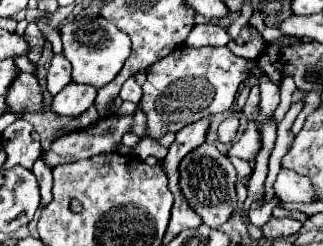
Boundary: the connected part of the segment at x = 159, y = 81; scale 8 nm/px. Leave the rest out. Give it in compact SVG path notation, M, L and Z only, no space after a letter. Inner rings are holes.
M181 47L173 51L173 55L167 55L165 59L161 59L161 63L149 67L147 81L143 85L143 97L139 105L147 113L149 137L161 139L165 133L169 131L177 133L185 125L195 123L205 115L221 113L229 109L239 85L251 77L259 81L259 89L262 93L259 104L260 115L255 121L261 133L263 123L279 105L279 89L267 75L261 75L261 69L255 59L237 57L229 47L201 47L201 49Z

